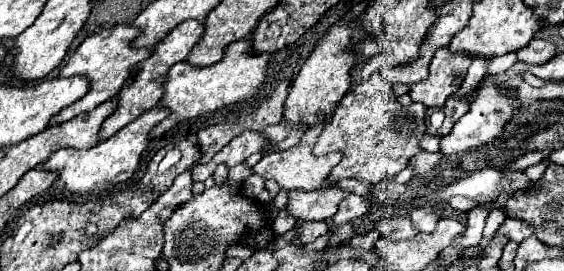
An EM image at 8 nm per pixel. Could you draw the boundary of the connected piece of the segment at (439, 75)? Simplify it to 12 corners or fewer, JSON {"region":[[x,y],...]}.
{"region":[[439,49],[411,101],[443,107],[467,75],[469,55]]}

